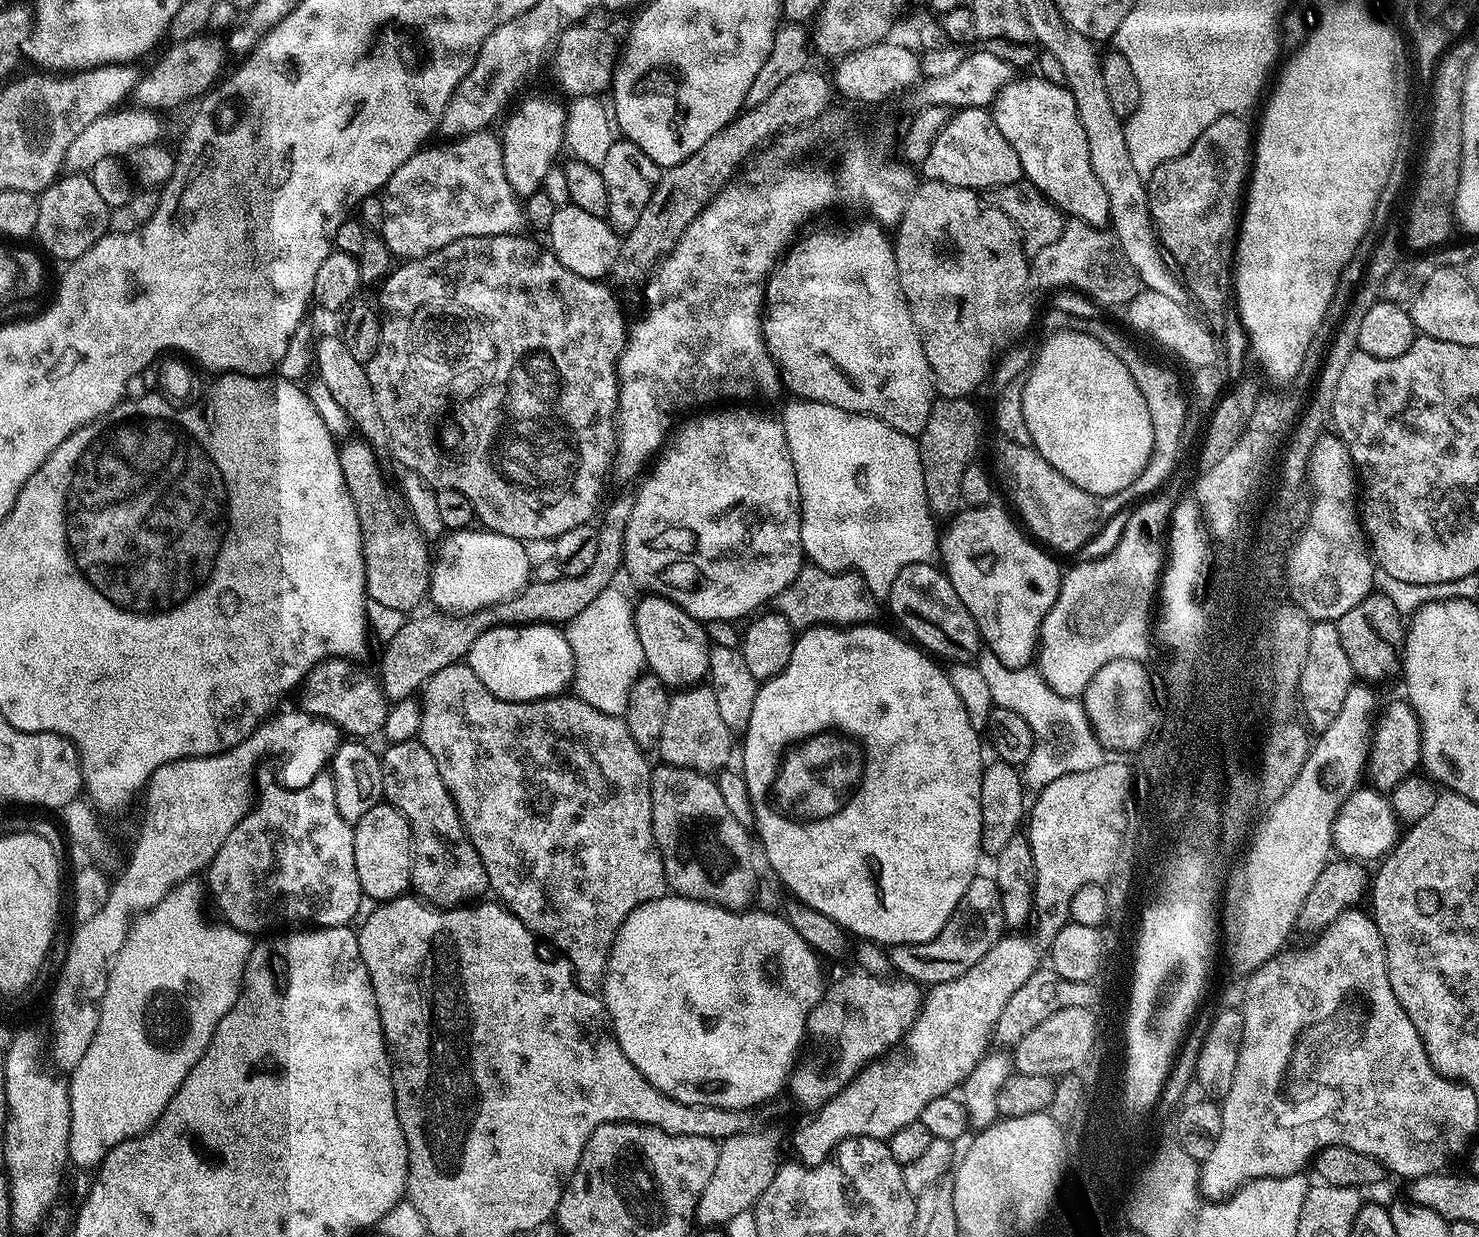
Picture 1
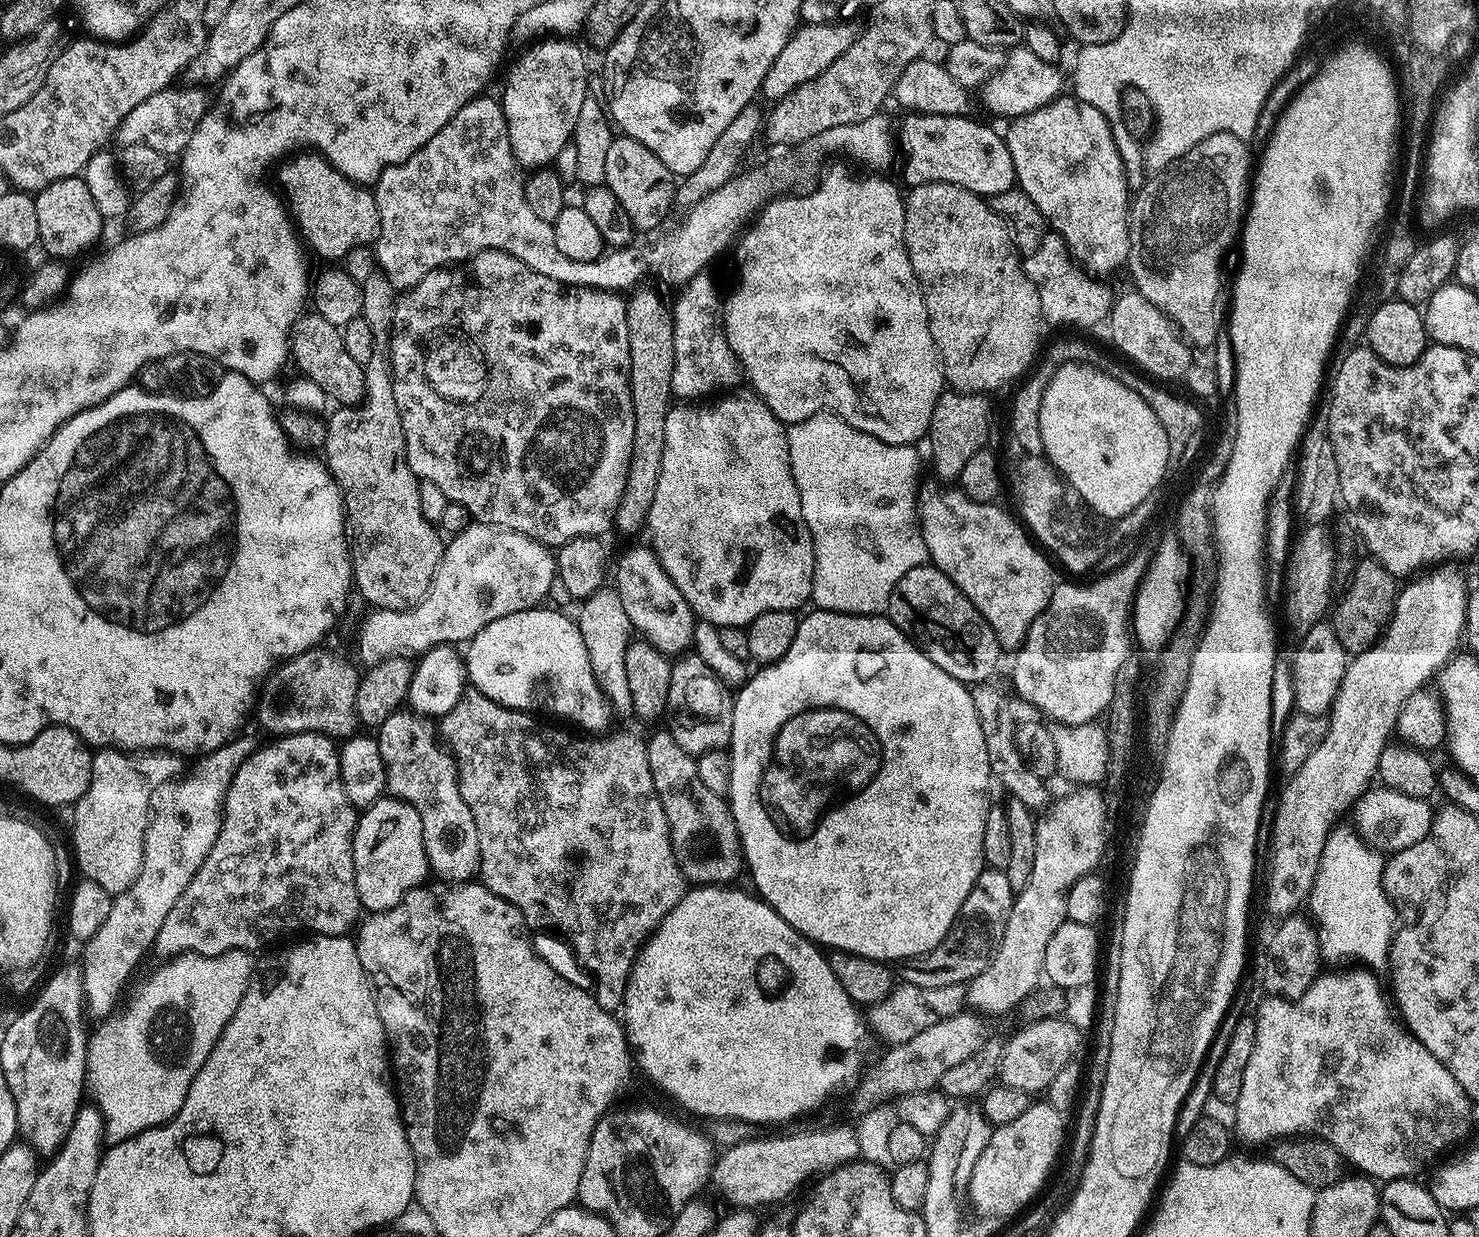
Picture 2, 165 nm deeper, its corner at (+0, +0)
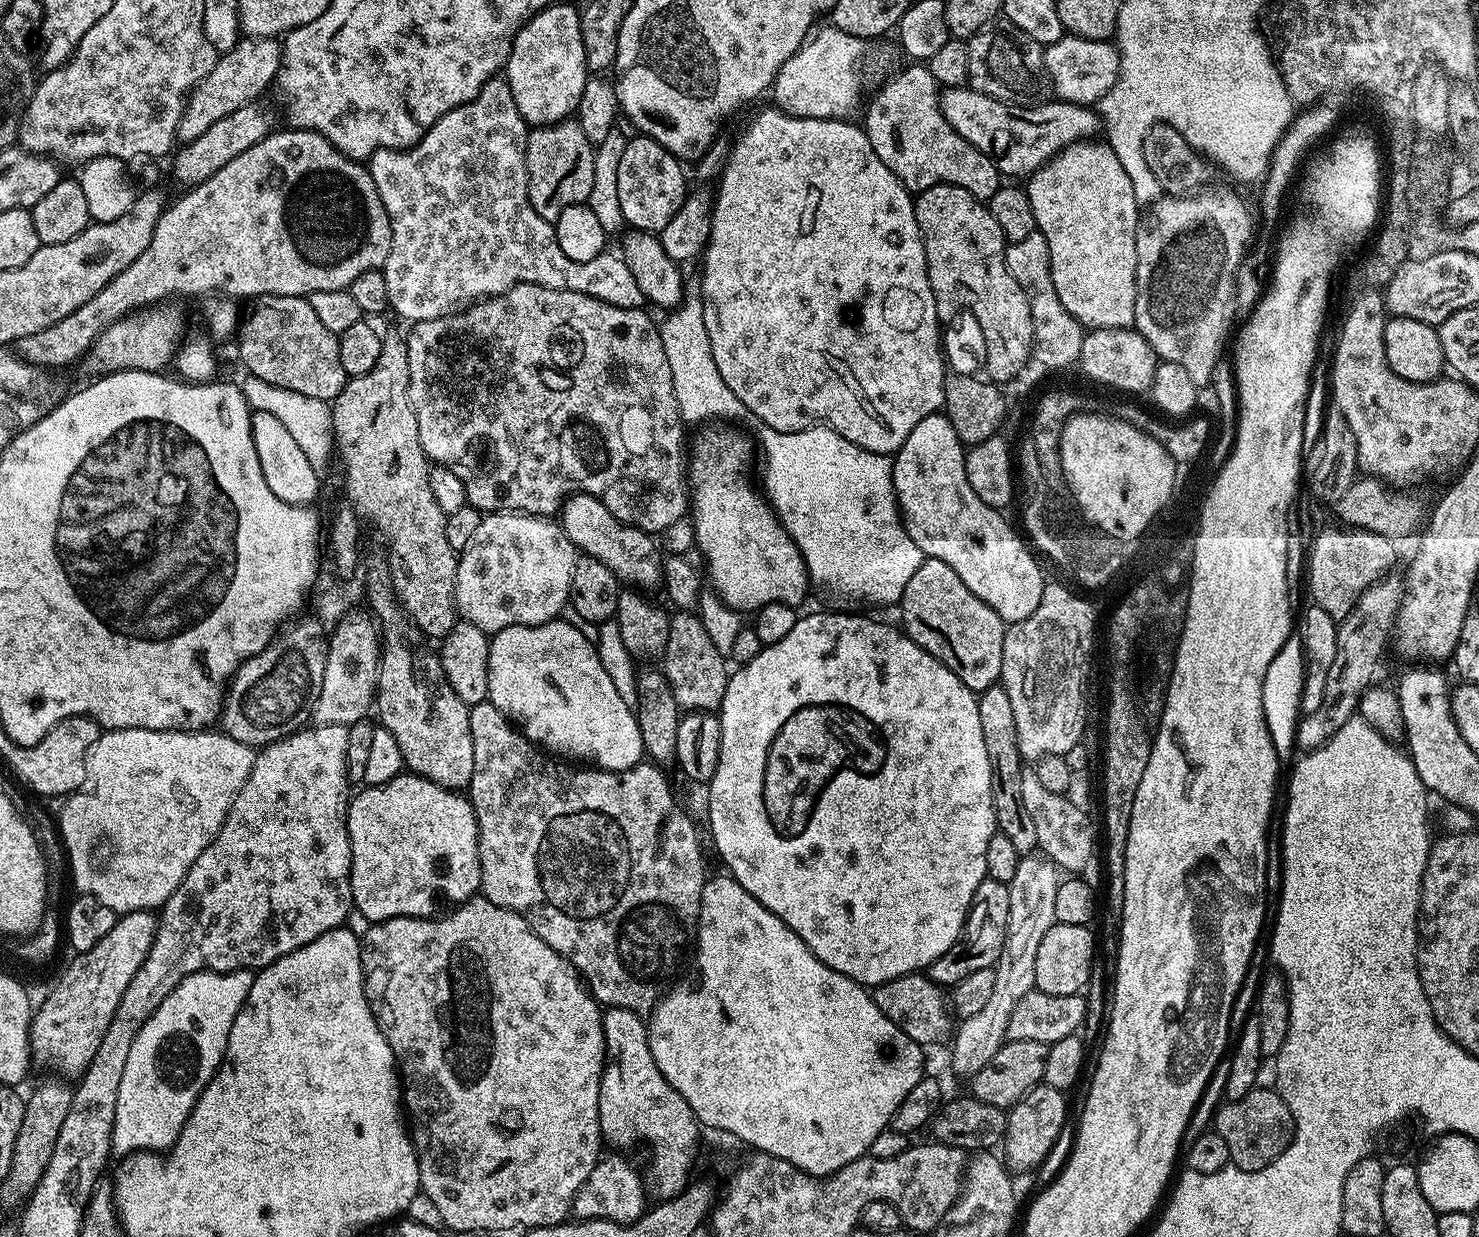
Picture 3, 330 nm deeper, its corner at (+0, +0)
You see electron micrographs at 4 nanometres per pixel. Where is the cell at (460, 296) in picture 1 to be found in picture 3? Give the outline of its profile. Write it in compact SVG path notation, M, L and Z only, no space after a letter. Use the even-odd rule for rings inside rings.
M519 284L510 289L509 292L502 293L501 296L475 301L455 314L439 316L433 320L415 321L411 325L412 333L407 333L406 336L408 361L410 362L408 397L418 422L420 445L425 454L428 455L429 461L433 465L444 467L446 470L450 470L450 466L446 466L447 464L456 464L456 462L466 466L466 468L470 468L470 466L472 468L486 468L486 472L482 472L484 476L480 476L482 482L472 480L472 484L467 484L465 487L467 503L483 514L519 512L526 516L552 518L559 513L561 504L572 493L585 492L598 498L598 502L602 502L602 506L606 506L606 510L610 510L610 514L614 514L614 518L618 518L624 524L633 524L635 528L641 528L643 532L649 534L663 534L667 528L674 526L674 522L685 519L690 508L690 485L686 479L686 440L684 444L686 425L680 416L678 402L674 398L674 378L670 378L670 366L666 362L666 350L662 350L662 338L657 321L655 319L652 321L644 311L643 307L619 308L618 306L610 306L606 302L570 290L554 290L537 284ZM478 364L482 364L482 380L490 388L490 400L494 400L492 414L496 414L496 416L492 416L492 418L496 418L494 420L496 424L492 424L492 430L496 430L496 432L488 434L488 436L494 436L486 444L488 458L486 460L470 458L468 464L464 464L462 458L472 454L470 446L474 446L482 438L478 434L470 434L470 432L464 432L464 434L460 434L458 430L454 432L452 426L450 428L440 426L446 418L430 418L430 416L432 416L432 410L438 410L438 406L434 406L434 404L438 404L436 398L444 398L450 390L464 390L464 386L460 386L460 384L464 382L464 378L470 378L470 370L472 370L472 374L474 374L474 370L476 372L480 370Z

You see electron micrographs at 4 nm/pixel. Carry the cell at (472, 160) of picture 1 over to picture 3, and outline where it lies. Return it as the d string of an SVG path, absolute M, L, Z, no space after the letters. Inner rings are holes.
M493 78L484 83L484 89L470 102L450 110L430 130L410 148L379 148L367 161L368 173L374 178L374 186L382 198L382 206L386 206L386 214L390 218L392 241L390 254L382 269L386 278L386 294L388 307L397 312L407 322L417 320L433 320L439 316L455 313L461 306L467 306L475 301L501 296L519 284L537 284L554 290L570 290L578 294L586 294L595 300L606 302L619 308L639 308L645 303L638 282L634 282L634 274L626 266L619 255L611 256L611 251L605 250L598 258L590 258L590 262L574 262L562 254L562 246L558 246L558 238L553 221L542 218L534 206L528 201L528 163L526 162L526 146L528 145L529 125L525 124L522 114L518 114L518 106L514 106L514 94L510 94L507 79Z

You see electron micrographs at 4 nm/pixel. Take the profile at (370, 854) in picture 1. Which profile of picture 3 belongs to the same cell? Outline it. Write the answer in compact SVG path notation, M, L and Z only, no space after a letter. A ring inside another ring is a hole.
M401 774L385 784L373 784L361 787L361 792L351 797L348 805L348 833L352 847L352 902L355 911L366 914L369 922L379 922L398 918L399 916L419 916L428 918L433 915L436 908L436 899L440 892L448 900L453 900L453 905L459 906L465 900L472 899L480 892L480 859L478 858L478 822L472 809L472 801L463 791L443 788L438 782L430 782L421 776Z

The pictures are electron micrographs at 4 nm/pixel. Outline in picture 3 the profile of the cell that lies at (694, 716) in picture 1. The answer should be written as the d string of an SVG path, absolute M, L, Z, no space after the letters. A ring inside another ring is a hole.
M688 610L677 611L675 615L670 619L670 634L666 638L662 657L664 676L674 690L678 706L684 712L715 713L726 694L730 675L730 668L724 665L725 653L720 652L718 646L714 646L699 615Z

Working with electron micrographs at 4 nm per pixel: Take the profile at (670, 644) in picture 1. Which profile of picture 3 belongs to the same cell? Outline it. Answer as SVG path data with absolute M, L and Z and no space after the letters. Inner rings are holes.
M574 492L561 504L558 513L558 523L563 528L566 538L576 547L577 553L594 558L602 562L616 576L616 579L628 586L635 586L640 590L649 590L661 583L660 566L661 553L651 535L635 528L633 524L624 524L598 498L585 492Z

